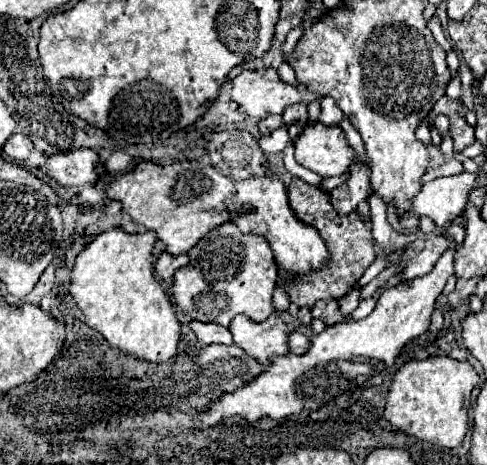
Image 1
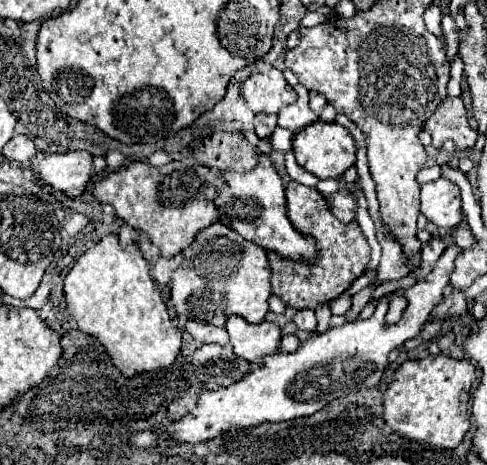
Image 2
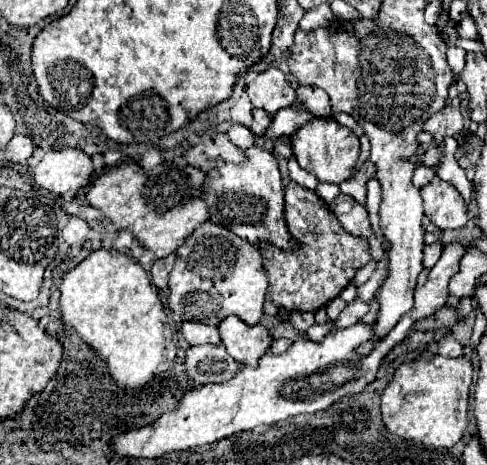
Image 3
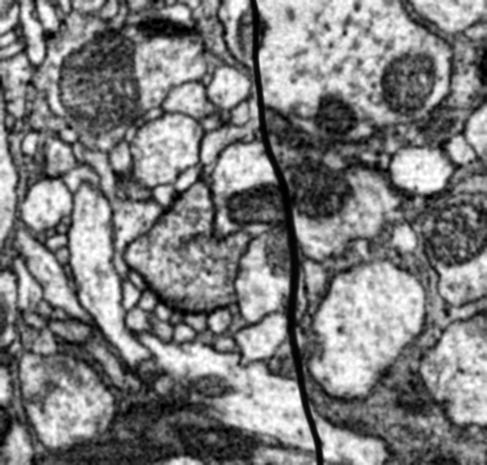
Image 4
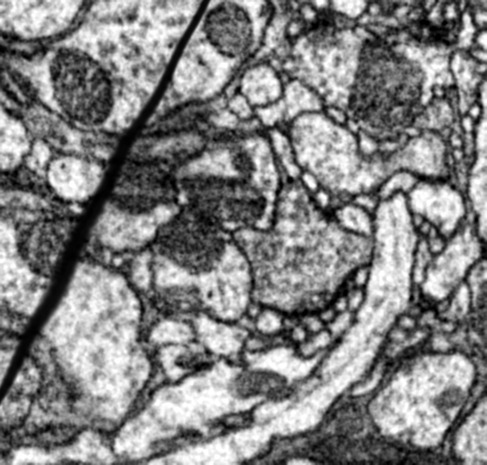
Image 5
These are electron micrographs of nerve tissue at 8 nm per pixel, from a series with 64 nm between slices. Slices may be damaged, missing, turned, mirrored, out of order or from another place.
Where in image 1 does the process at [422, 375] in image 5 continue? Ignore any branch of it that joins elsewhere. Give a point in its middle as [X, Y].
[429, 399]

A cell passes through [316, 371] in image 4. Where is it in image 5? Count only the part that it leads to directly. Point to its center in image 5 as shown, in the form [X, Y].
[88, 312]

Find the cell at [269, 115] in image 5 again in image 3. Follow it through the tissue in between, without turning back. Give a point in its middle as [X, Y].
[318, 102]

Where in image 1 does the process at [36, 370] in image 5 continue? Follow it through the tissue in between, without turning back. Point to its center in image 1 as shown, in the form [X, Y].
[7, 347]

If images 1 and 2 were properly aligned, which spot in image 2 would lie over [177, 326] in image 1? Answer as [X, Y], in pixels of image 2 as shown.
[177, 326]

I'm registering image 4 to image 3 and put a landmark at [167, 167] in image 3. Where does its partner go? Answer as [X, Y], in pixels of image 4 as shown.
[309, 169]

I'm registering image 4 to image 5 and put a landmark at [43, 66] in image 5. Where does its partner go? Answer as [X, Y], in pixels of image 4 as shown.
[448, 60]

